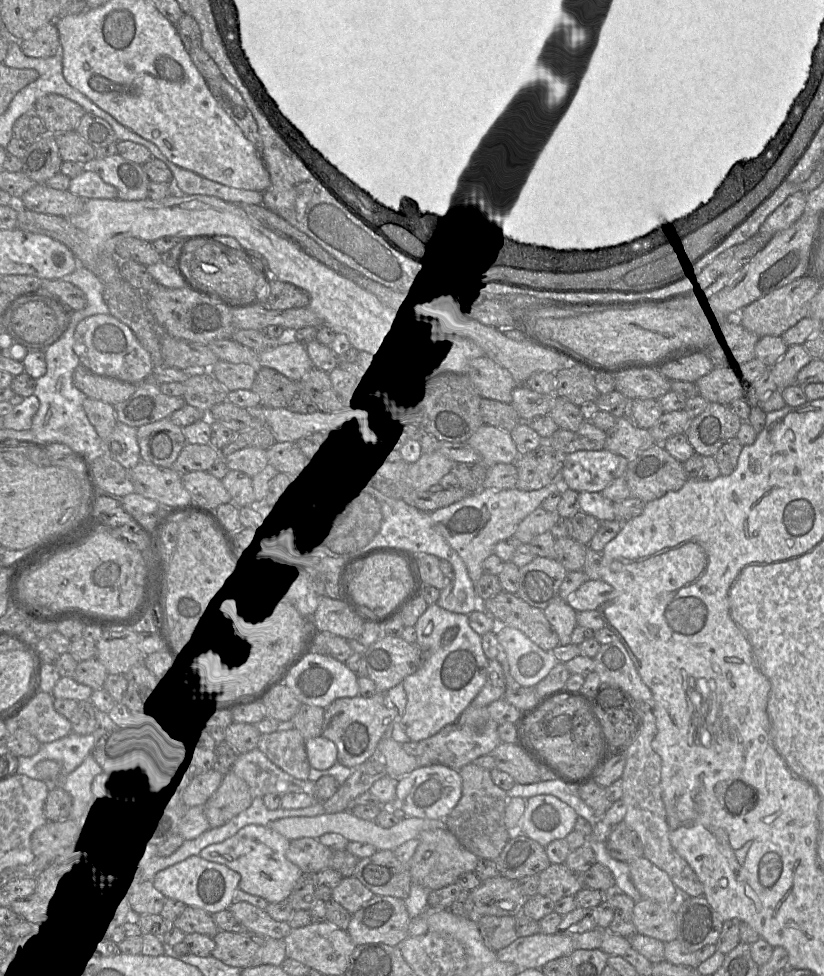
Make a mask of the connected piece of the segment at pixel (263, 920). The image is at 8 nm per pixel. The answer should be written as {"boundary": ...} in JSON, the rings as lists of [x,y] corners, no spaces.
{"boundary":[[[233,901],[228,911],[238,922],[246,927],[252,936],[284,939],[291,929],[287,922],[276,921],[265,910],[247,902]]]}

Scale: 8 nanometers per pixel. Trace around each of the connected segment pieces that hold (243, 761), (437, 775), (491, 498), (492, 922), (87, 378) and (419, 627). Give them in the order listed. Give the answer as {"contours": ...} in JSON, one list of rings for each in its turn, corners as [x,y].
{"contours":[[[[257,748],[237,756],[231,772],[247,784],[252,799],[266,794],[283,796],[288,793],[304,793],[314,797],[315,801],[315,782],[290,776]]],[[[444,765],[417,767],[401,777],[396,787],[396,803],[407,817],[445,820],[462,795],[462,779],[457,770]]],[[[561,473],[561,483],[559,484],[550,484],[548,486],[542,487],[538,490],[531,490],[531,491],[523,491],[523,490],[519,490],[517,488],[510,488],[510,489],[488,489],[488,488],[481,488],[475,492],[469,492],[469,494],[467,496],[465,496],[463,499],[461,499],[458,502],[455,502],[449,506],[437,509],[433,512],[430,513],[430,518],[432,521],[432,524],[435,528],[435,530],[441,534],[441,536],[446,540],[446,542],[451,546],[451,548],[453,548],[458,555],[461,557],[461,559],[463,560],[463,562],[465,563],[467,570],[468,570],[468,574],[469,577],[471,578],[471,580],[473,581],[473,583],[477,583],[478,580],[480,579],[480,577],[483,574],[483,562],[485,561],[485,559],[487,557],[489,557],[491,554],[493,553],[494,547],[496,546],[497,543],[499,543],[502,540],[505,540],[511,536],[514,536],[515,530],[518,526],[518,524],[528,515],[530,514],[533,510],[535,510],[538,507],[541,507],[541,503],[542,501],[553,491],[556,490],[561,490],[561,494],[562,494],[562,489],[564,489],[565,487],[562,485],[562,473]]],[[[482,916],[478,918],[478,928],[483,941],[493,951],[507,947],[518,937],[515,923],[515,916]]],[[[82,365],[75,369],[72,381],[86,397],[112,406],[131,397],[138,385],[97,375]]],[[[434,603],[428,605],[414,627],[416,643],[422,652],[422,664],[416,672],[402,681],[407,704],[400,722],[410,741],[420,742],[453,723],[472,703],[486,682],[488,658],[482,648],[482,636],[471,628],[466,614],[450,612]]]]}

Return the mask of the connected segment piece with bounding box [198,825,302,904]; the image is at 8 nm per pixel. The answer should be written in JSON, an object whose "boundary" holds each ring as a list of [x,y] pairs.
{"boundary":[[[247,825],[229,839],[207,846],[198,854],[204,860],[222,864],[240,876],[238,889],[264,898],[269,904],[285,902],[301,870],[286,858],[289,842],[268,826]]]}

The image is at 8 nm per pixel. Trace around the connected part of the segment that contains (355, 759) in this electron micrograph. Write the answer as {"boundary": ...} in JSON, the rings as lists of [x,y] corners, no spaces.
{"boundary":[[[386,692],[373,696],[344,697],[334,700],[324,709],[321,736],[333,742],[337,748],[337,763],[356,768],[369,760],[388,727],[397,717],[397,708],[387,697]]]}

